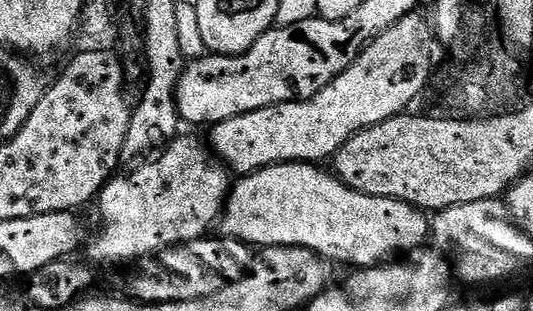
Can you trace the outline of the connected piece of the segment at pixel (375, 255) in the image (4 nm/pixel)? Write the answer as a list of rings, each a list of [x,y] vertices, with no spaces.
[[[281,162],[239,177],[233,183],[220,218],[221,233],[239,238],[251,248],[299,246],[321,255],[327,263],[339,262],[349,268],[381,266],[389,263],[393,254],[405,255],[427,245],[431,237],[431,219],[417,206],[410,206],[399,198],[368,196],[342,182],[329,169],[322,169],[326,168],[313,162]]]

